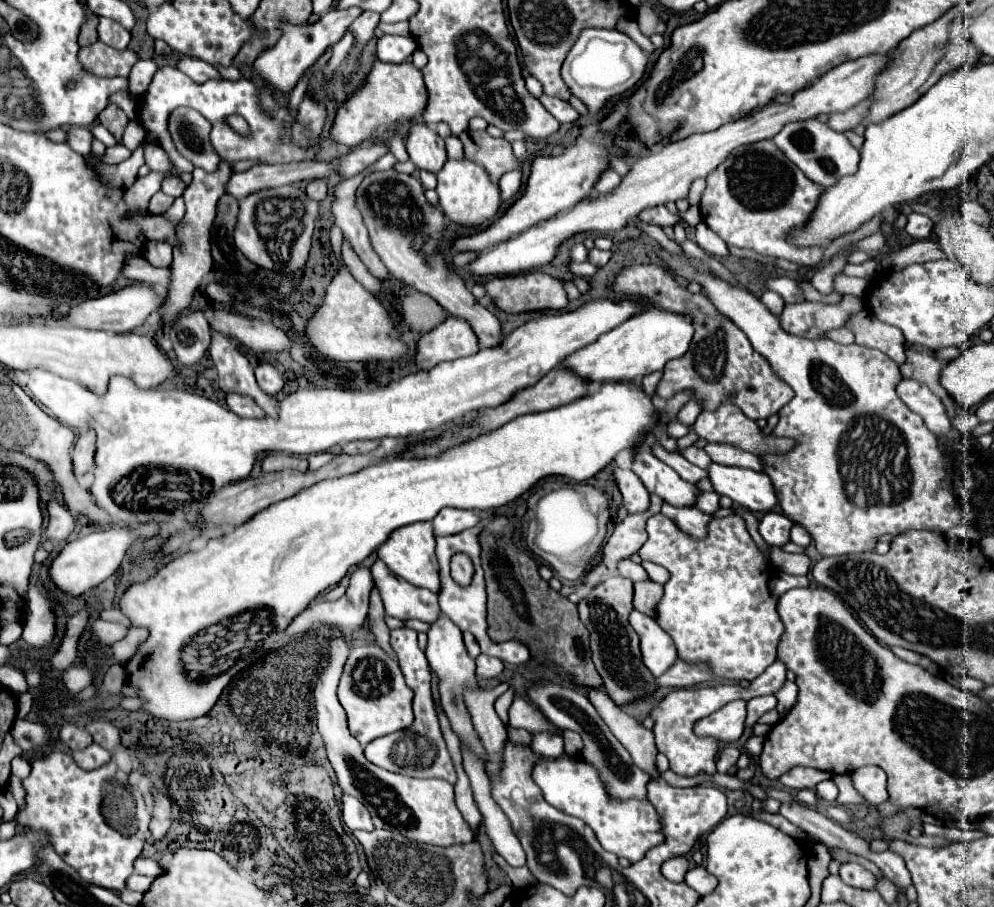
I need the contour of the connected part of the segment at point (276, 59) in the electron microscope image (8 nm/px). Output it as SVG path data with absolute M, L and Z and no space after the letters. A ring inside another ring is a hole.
M350 7L350 9L340 9L340 11L328 11L326 15L322 15L316 23L306 23L304 27L292 27L292 23L284 23L284 31L280 35L280 39L276 41L274 47L262 51L258 55L258 59L254 61L254 71L256 75L260 75L262 81L268 81L268 85L272 85L274 89L282 91L282 93L290 93L292 87L298 83L298 79L302 77L302 73L316 63L316 59L336 41L340 41L344 37L344 33L348 31L350 23L362 13L360 7Z

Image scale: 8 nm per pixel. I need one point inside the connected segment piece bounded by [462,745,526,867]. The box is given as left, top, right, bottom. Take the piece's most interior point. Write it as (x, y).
(498, 828)

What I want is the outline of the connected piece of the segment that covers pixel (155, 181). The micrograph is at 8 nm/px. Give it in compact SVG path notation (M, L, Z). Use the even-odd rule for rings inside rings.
M152 171L150 175L136 179L136 183L126 189L126 197L124 197L126 203L128 203L132 209L146 211L150 197L152 197L156 191L160 191L160 183L162 183L164 177L166 177L164 173Z

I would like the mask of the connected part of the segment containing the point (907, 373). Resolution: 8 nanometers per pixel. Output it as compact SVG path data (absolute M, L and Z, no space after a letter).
M906 351L906 355L908 355L906 363L900 365L902 377L918 379L918 381L926 383L932 389L932 393L936 393L940 399L946 397L946 391L938 383L938 375L940 375L940 369L944 367L944 363L938 361L934 355L924 355L924 353L914 353L914 351Z

